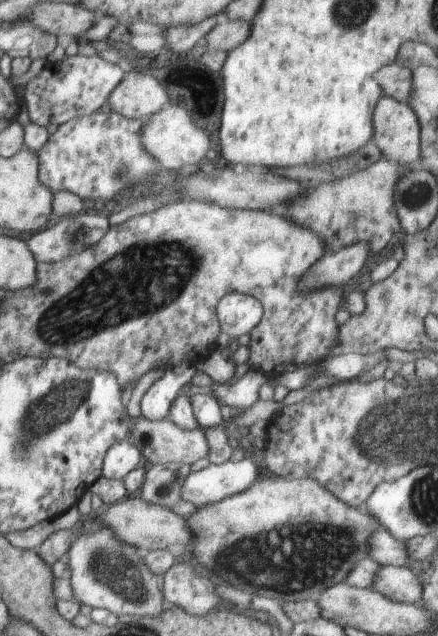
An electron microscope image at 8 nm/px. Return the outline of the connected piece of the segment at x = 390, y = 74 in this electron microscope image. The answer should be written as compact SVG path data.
M400 64L384 66L378 74L374 74L382 88L383 96L394 98L398 102L407 103L412 88L412 70Z

